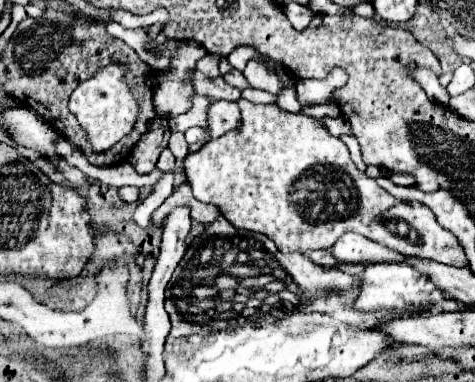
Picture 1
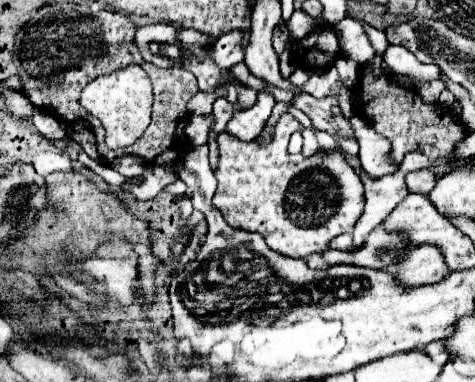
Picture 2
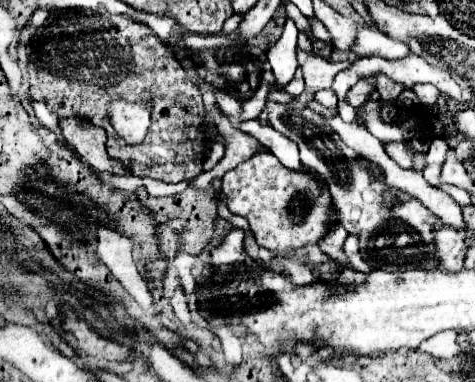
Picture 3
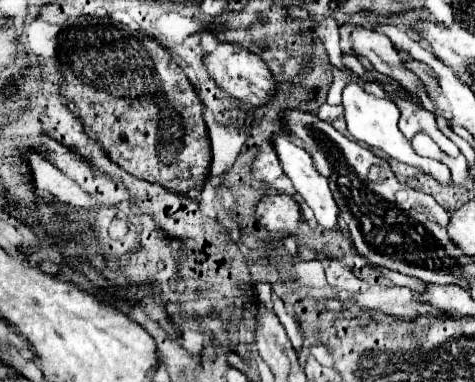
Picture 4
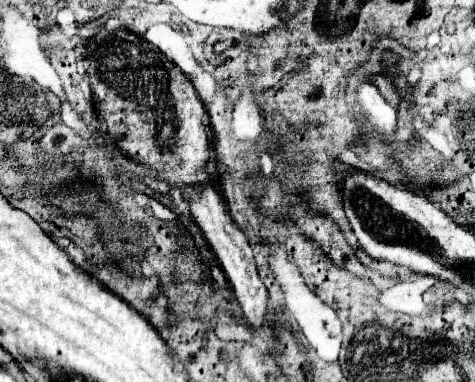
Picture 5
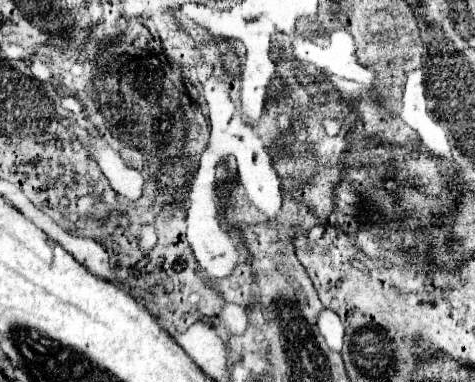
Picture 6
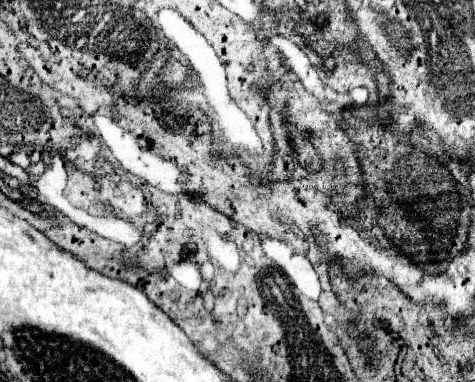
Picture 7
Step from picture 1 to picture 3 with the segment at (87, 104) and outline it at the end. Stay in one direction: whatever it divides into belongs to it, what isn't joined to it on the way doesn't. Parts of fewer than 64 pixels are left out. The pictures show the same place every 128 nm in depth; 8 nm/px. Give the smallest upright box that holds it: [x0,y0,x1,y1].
[110,100,150,144]

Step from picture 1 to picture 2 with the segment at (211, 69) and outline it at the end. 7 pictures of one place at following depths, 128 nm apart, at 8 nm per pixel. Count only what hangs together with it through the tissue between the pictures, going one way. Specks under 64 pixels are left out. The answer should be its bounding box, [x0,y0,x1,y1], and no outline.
[212,30,244,68]

